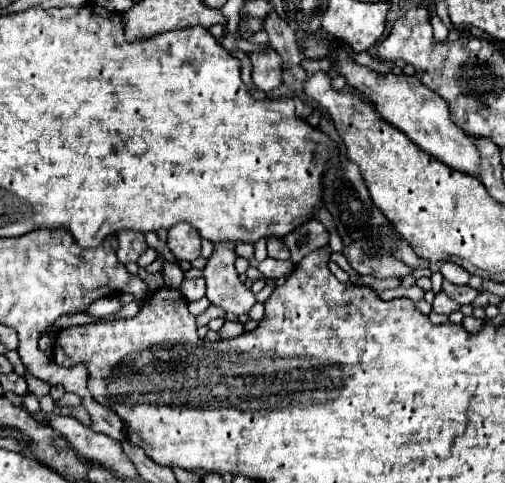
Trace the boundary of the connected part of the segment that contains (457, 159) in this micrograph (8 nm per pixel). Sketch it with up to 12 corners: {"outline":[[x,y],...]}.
{"outline":[[340,54],[346,82],[446,166],[480,176],[480,152],[448,104],[406,74]]}

